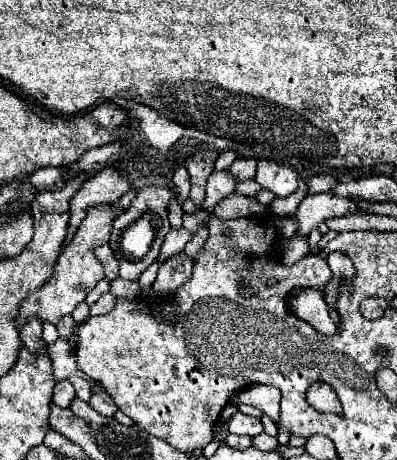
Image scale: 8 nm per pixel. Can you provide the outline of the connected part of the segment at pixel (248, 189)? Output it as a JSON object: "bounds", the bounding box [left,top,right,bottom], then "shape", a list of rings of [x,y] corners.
{"bounds":[233,179,261,197],"shape":[[[251,179],[251,181],[247,181],[247,183],[239,183],[239,185],[235,187],[235,191],[233,191],[233,193],[245,195],[245,197],[253,197],[259,189],[261,189],[261,185],[259,185],[255,179]]]}

